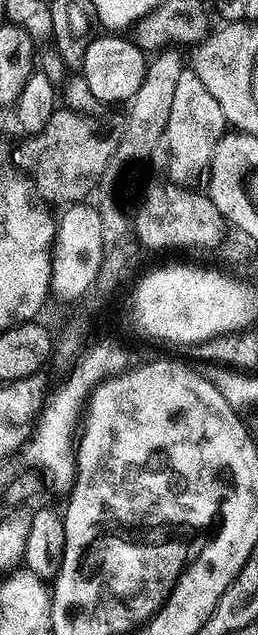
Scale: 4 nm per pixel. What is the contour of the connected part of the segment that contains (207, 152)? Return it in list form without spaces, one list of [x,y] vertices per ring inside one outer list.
[[[190,69],[178,76],[174,88],[174,101],[170,105],[170,121],[166,121],[166,129],[158,144],[158,159],[164,166],[163,178],[169,183],[177,183],[180,187],[195,188],[196,183],[205,178],[212,170],[212,158],[218,141],[226,134],[228,122],[210,94],[210,89],[198,81],[198,77]]]

